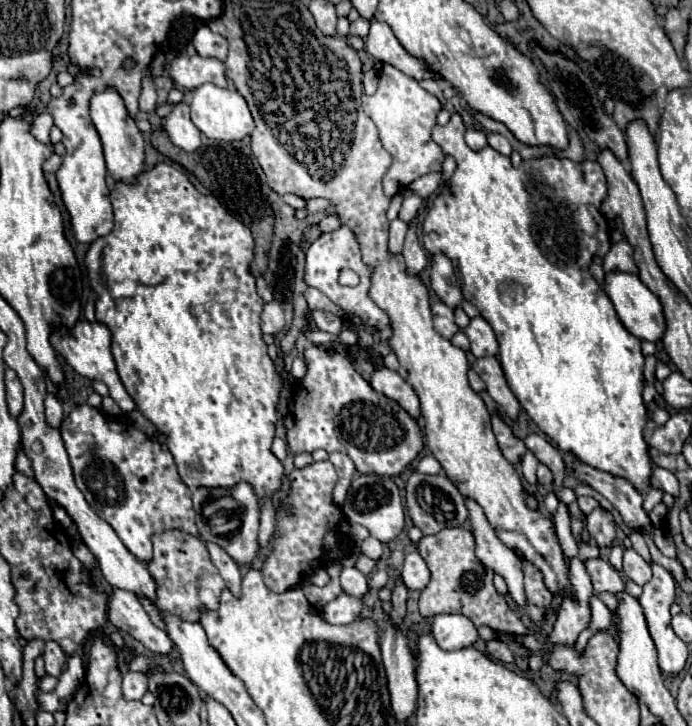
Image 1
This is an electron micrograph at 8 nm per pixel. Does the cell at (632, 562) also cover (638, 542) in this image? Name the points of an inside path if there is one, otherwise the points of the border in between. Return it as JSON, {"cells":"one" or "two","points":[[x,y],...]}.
{"cells":"two","points":[[633,548],[643,557],[643,560],[645,560],[645,562],[647,562],[648,565],[651,565]]}

